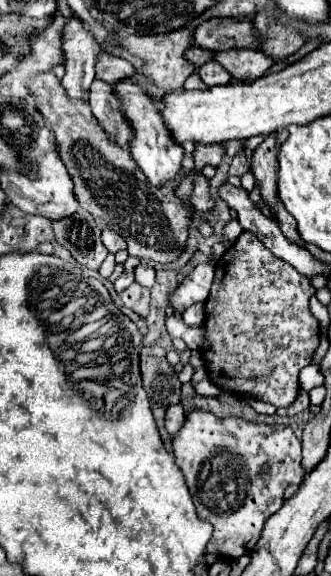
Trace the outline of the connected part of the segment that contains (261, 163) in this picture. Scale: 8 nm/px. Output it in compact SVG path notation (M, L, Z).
M272 133L254 151L250 173L256 179L256 187L260 189L264 203L274 211L284 235L288 235L288 239L292 239L292 243L296 243L298 247L304 247L306 243L300 239L300 231L296 231L294 217L288 215L288 211L284 209L284 205L280 203L280 197L276 193L276 171L278 171L278 157L276 155L278 155L276 133Z

